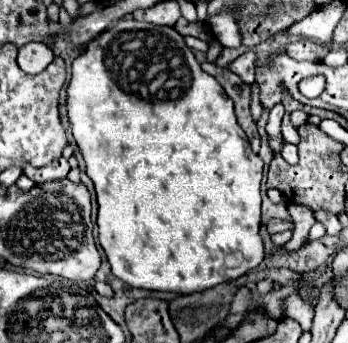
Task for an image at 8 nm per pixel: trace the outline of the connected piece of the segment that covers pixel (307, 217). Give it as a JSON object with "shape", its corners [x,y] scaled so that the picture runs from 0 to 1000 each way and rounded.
{"shape":[[[828,595],[828,618],[833,618],[839,641],[845,641],[845,688],[810,723],[822,723],[828,735],[851,735],[874,711],[874,700],[885,688],[885,671],[902,659],[908,641],[902,641],[902,618],[879,612],[879,601]]]}

